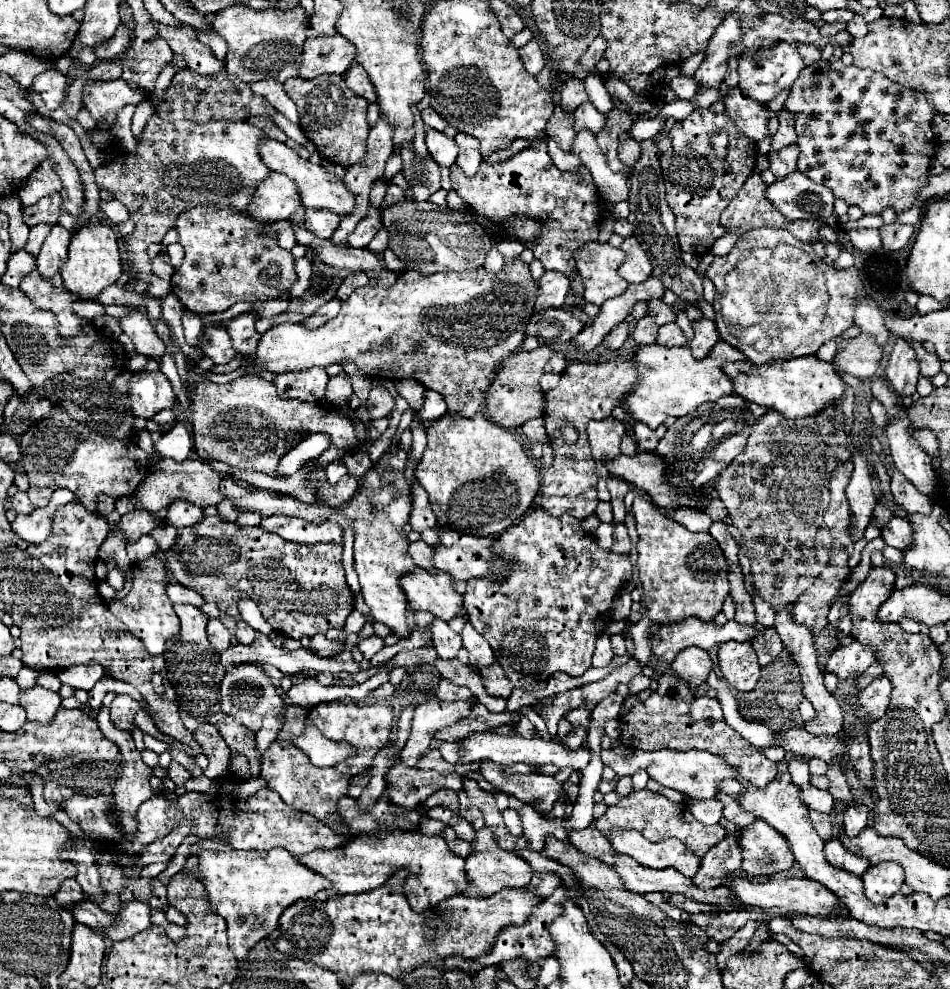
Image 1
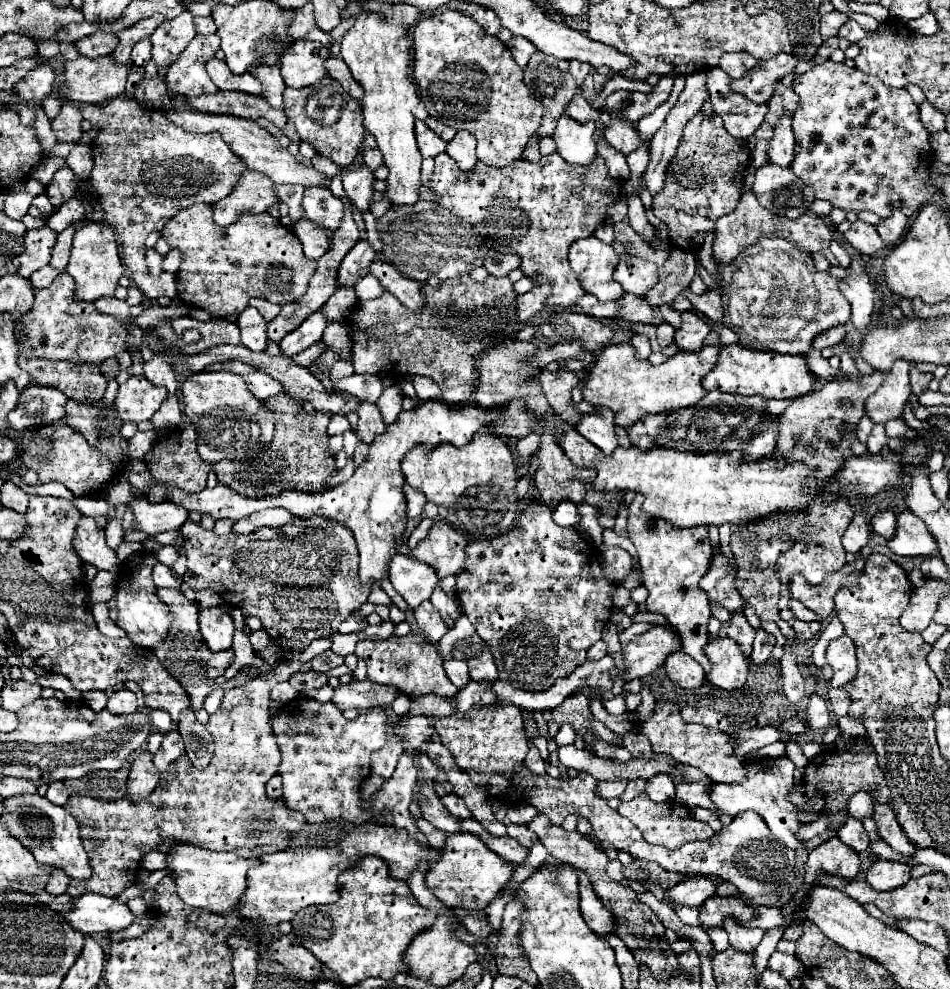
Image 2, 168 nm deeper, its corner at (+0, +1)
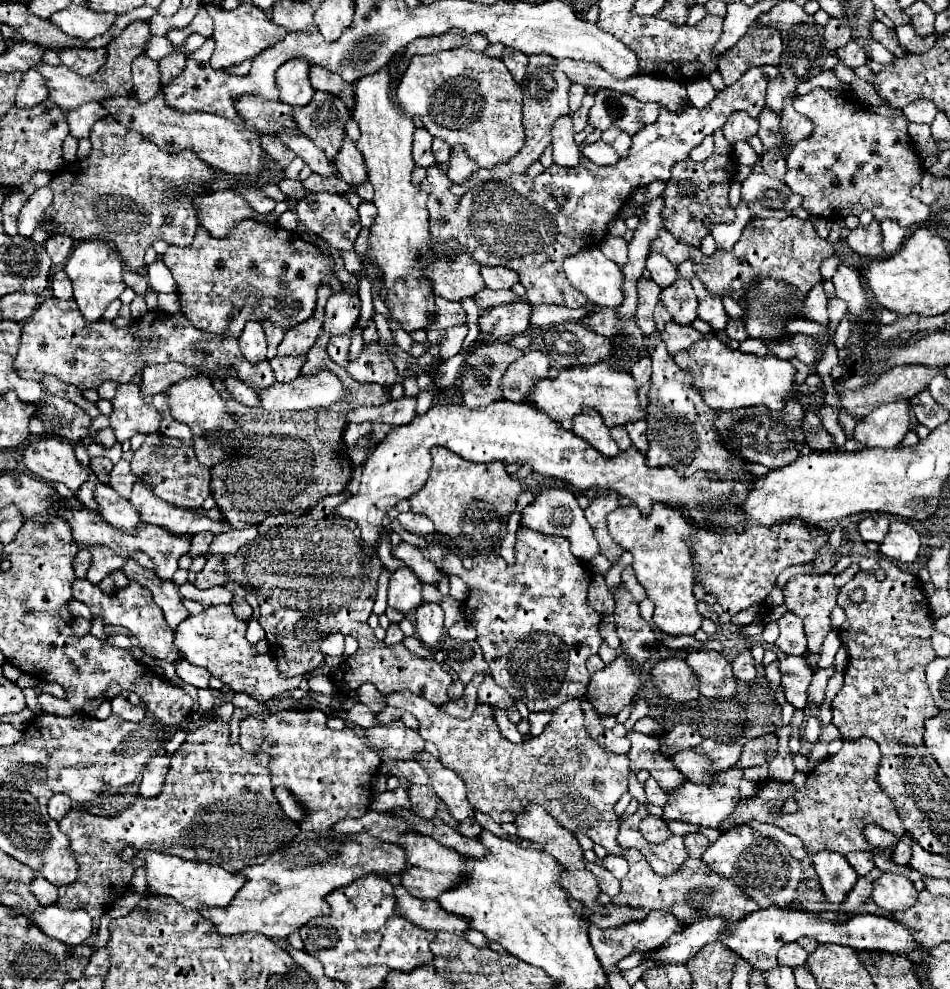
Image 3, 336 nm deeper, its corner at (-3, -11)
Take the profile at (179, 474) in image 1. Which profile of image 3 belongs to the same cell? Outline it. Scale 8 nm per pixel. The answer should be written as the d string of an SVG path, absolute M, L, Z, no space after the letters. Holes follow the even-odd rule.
M161 432L149 434L143 446L135 452L131 460L131 470L137 474L139 480L149 482L153 492L169 504L183 506L183 508L199 508L203 500L211 494L211 474L205 466L197 462L193 444L179 442L175 438L163 436Z

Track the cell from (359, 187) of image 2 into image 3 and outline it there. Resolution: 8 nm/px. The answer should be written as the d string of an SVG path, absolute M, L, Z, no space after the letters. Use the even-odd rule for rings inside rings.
M345 138L341 146L341 154L337 156L337 166L339 166L339 176L351 186L359 186L367 182L367 168L365 168L363 154L349 138Z

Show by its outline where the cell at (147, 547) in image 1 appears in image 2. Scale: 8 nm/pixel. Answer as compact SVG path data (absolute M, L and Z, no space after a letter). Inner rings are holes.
M162 546L154 556L156 556L160 562L164 562L166 566L170 566L170 568L172 568L172 564L176 562L176 558L178 558L180 554L178 554L172 546Z

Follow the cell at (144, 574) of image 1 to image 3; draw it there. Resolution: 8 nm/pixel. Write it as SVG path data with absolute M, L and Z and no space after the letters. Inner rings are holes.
M77 580L73 584L73 598L81 600L85 606L89 606L89 610L93 612L93 616L101 616L105 620L105 624L119 624L125 626L139 642L139 646L143 648L143 652L151 658L159 658L159 660L167 660L167 662L175 662L179 658L175 640L173 640L173 630L169 628L169 624L163 618L163 610L153 602L153 596L149 594L149 588L141 586L139 582L129 582L127 588L121 588L113 594L103 594L99 586L91 584L89 580Z

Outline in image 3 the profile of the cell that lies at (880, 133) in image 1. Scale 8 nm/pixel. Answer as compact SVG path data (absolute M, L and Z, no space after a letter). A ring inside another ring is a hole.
M825 88L795 96L793 108L813 122L813 132L791 150L785 184L805 198L801 206L809 214L845 218L869 210L877 222L897 220L902 227L912 226L913 216L920 222L929 218L929 207L911 198L911 190L921 182L925 170L919 154L911 150L909 120L903 114L881 116L855 102L851 92L841 96Z

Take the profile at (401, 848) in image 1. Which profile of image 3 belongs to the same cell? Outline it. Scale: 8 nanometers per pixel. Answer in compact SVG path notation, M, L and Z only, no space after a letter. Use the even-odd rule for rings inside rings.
M329 830L329 834L299 832L289 846L271 854L265 864L241 870L247 882L243 890L237 892L237 898L233 898L233 904L225 910L203 910L201 914L225 936L259 932L267 938L287 938L311 918L331 914L325 896L335 888L349 886L355 878L371 872L385 876L405 872L405 848L375 840L377 838L371 838L369 834L341 834L335 830Z

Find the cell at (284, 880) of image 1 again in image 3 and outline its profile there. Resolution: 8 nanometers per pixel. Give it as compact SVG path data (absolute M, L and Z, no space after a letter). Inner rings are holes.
M137 852L139 858L145 860L147 868L147 884L151 894L165 894L175 898L183 908L187 910L205 910L205 908L225 908L229 902L235 898L235 894L243 888L247 882L245 876L227 872L225 868L217 864L207 864L207 862L189 862L177 856L161 854L161 852Z

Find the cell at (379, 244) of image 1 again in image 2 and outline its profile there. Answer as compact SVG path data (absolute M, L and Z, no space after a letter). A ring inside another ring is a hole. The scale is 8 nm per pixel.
M364 240L358 242L342 260L340 268L338 268L338 288L350 286L354 288L358 284L360 278L364 278L370 270L370 262L374 262L376 252L372 250L372 246Z

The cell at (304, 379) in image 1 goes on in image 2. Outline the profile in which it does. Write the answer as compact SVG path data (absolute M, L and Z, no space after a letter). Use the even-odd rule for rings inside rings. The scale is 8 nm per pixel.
M252 370L248 374L244 374L244 382L248 384L250 392L258 398L258 400L266 400L274 394L282 394L282 384L276 382L274 378L270 378L268 374L260 372L260 370Z

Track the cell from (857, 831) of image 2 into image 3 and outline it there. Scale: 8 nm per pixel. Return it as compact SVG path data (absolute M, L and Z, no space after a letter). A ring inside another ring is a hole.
M867 850L849 852L845 858L849 860L849 864L855 868L855 872L857 872L859 876L865 876L865 874L875 866L875 864L873 864L873 858L871 858L871 852L867 852Z

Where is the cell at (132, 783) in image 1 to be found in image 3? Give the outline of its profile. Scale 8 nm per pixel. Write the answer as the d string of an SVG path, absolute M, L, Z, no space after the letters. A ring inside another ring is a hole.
M153 756L141 776L141 784L139 784L139 796L143 798L155 798L161 792L165 774L169 770L169 756Z

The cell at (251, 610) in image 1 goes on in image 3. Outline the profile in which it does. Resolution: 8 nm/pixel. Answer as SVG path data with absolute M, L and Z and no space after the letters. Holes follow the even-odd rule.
M251 618L249 622L247 622L247 640L251 642L251 644L255 644L255 642L259 642L259 640L263 640L265 638L265 630L261 628L261 624L255 620L255 618Z

